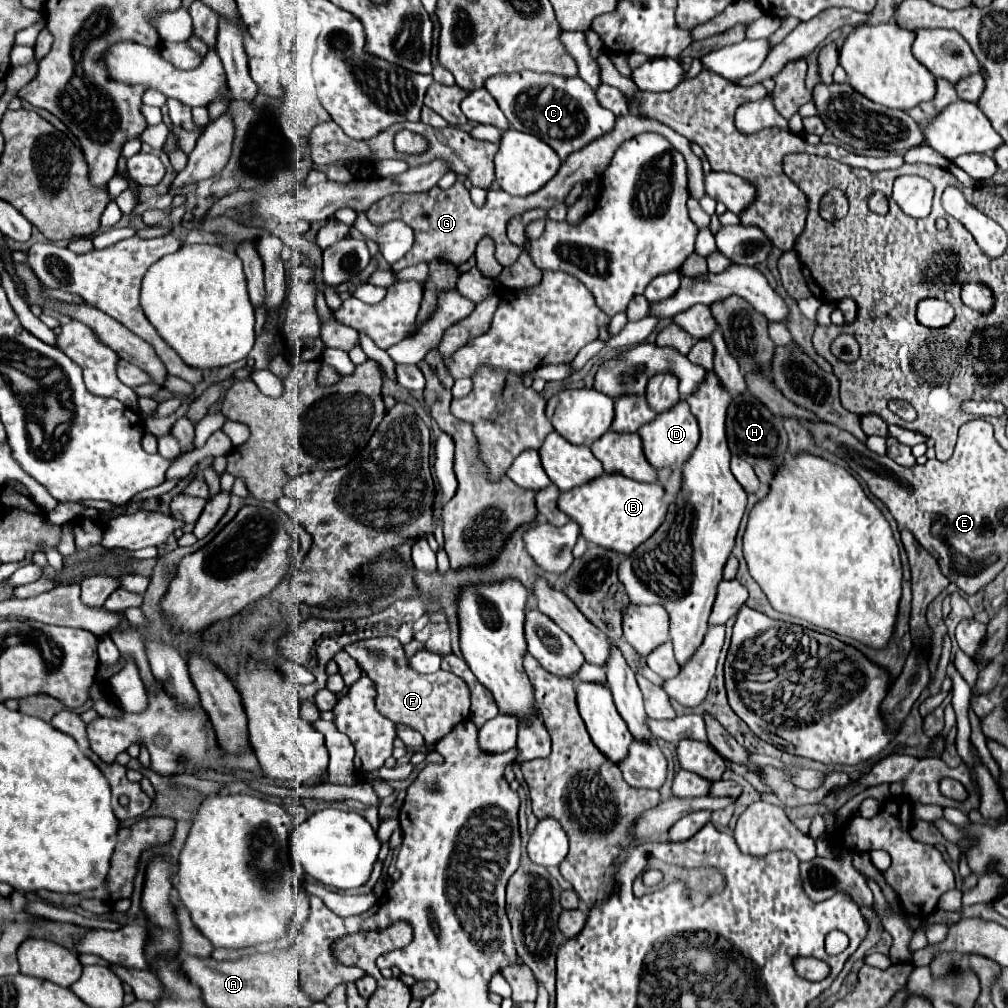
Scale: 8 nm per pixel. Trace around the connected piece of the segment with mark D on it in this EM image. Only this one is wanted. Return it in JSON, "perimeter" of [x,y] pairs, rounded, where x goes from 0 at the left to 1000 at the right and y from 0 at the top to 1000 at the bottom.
{"perimeter":[[[678,397],[668,407],[660,407],[660,411],[652,411],[648,419],[642,419],[636,423],[634,433],[638,437],[638,446],[648,464],[658,464],[658,462],[676,462],[684,450],[689,446],[693,438],[693,427],[691,427],[691,415],[688,415],[684,401]]]}

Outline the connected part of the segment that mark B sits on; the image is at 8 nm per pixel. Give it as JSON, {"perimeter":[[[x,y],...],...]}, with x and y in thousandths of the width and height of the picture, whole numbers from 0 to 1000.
{"perimeter":[[[596,470],[588,478],[557,488],[553,502],[574,520],[582,538],[618,550],[626,550],[634,540],[638,540],[654,524],[662,508],[660,486],[656,480],[640,480],[616,470]]]}

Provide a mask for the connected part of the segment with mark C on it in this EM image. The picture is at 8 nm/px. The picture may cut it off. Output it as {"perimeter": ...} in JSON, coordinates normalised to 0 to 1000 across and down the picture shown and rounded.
{"perimeter":[[[519,69],[513,73],[491,73],[485,77],[485,81],[481,81],[479,87],[491,95],[509,129],[537,137],[553,151],[557,159],[592,139],[596,133],[602,133],[612,119],[606,109],[594,105],[590,89],[574,75],[557,77],[553,73],[533,73],[529,69]]]}

